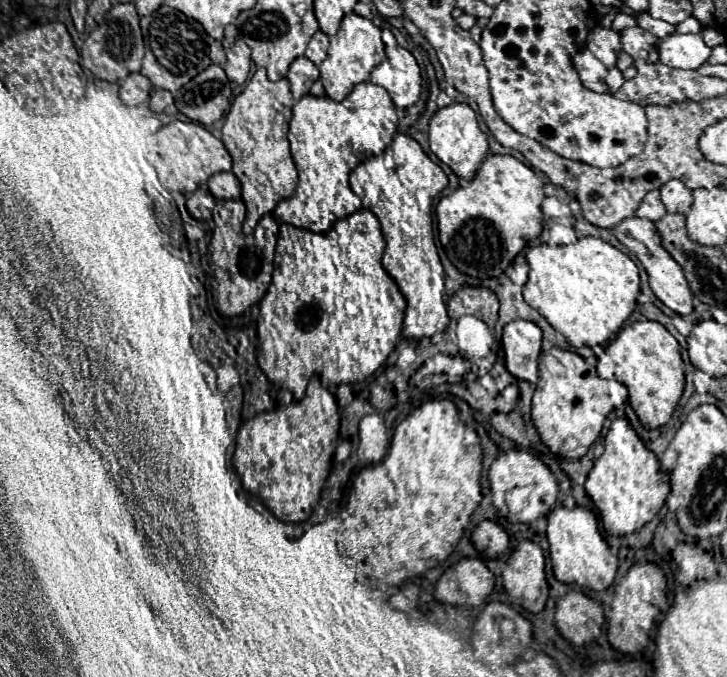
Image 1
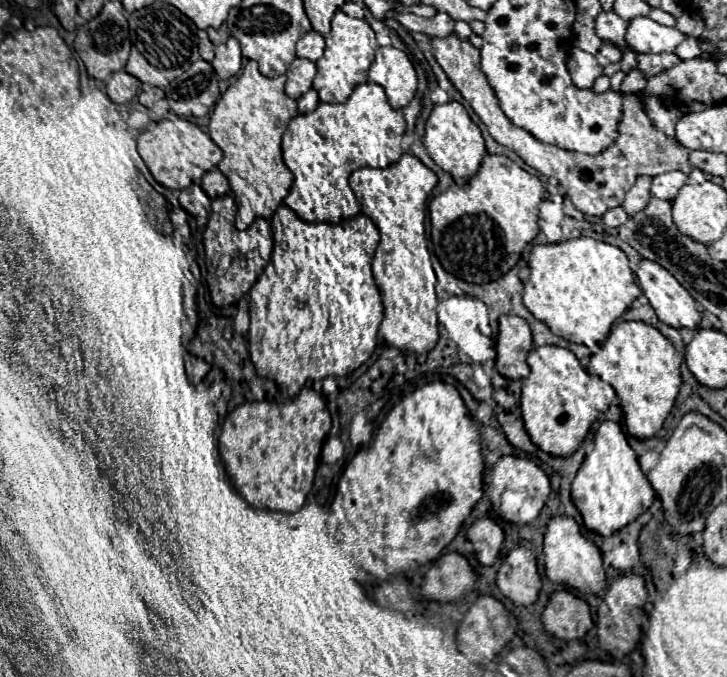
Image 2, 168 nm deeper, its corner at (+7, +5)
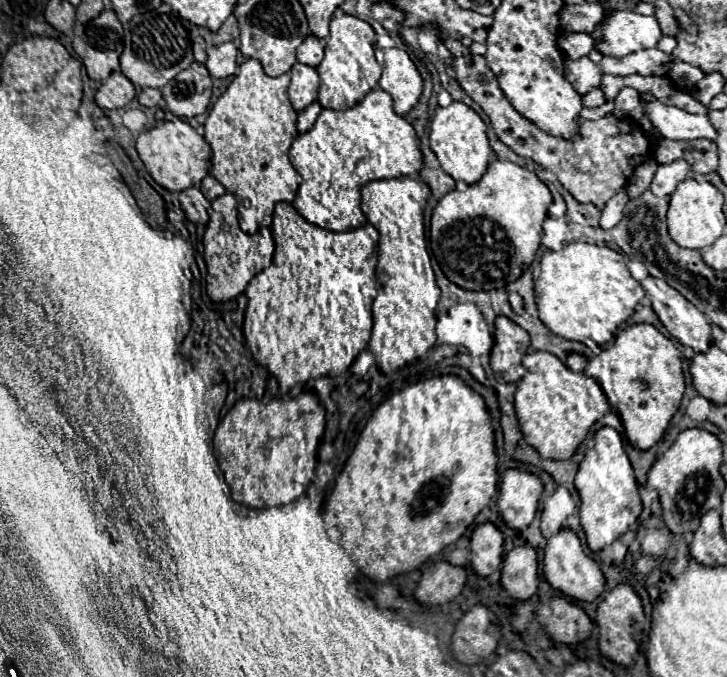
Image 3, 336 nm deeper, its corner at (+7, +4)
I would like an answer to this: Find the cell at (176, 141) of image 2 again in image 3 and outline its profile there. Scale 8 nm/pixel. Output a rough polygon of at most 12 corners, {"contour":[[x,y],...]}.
{"contour":[[164,121],[136,139],[158,185],[199,187],[210,145],[186,121]]}

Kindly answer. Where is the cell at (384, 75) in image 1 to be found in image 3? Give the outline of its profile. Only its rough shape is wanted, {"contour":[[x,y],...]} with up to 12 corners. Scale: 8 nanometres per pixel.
{"contour":[[384,49],[378,85],[400,117],[418,103],[420,71],[402,49]]}

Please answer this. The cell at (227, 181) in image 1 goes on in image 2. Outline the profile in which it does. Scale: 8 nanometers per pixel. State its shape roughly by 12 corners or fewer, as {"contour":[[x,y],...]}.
{"contour":[[218,168],[202,176],[202,188],[212,200],[230,194],[230,184]]}

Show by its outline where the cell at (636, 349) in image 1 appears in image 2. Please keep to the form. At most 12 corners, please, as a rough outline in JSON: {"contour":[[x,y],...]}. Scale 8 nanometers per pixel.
{"contour":[[620,322],[586,370],[616,390],[628,432],[662,428],[682,358],[646,322]]}

